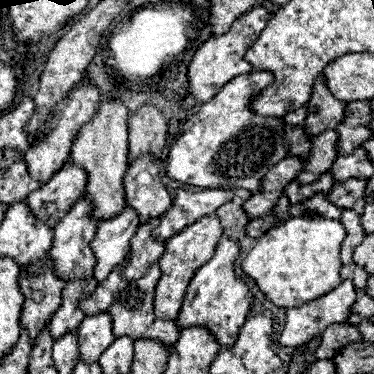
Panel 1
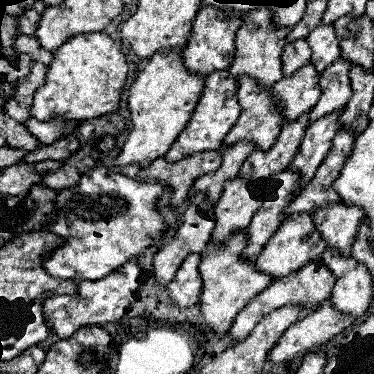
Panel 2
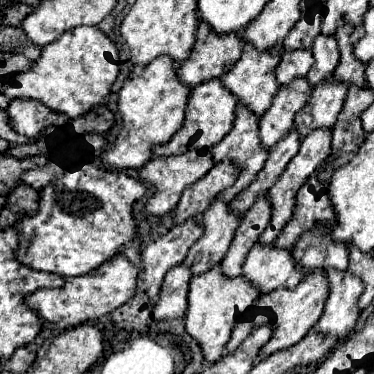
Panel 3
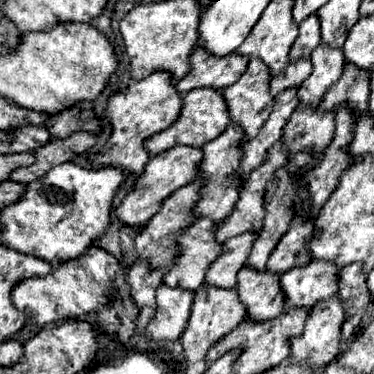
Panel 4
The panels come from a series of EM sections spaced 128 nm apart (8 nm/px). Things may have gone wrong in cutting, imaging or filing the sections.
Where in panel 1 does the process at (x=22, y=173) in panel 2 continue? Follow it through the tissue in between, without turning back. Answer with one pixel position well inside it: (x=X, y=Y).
(x=323, y=151)

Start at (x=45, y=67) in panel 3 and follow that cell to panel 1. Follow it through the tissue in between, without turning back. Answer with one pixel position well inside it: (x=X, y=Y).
(x=296, y=260)

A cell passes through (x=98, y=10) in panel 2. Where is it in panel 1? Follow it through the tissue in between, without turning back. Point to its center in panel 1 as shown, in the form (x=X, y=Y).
(x=304, y=322)

